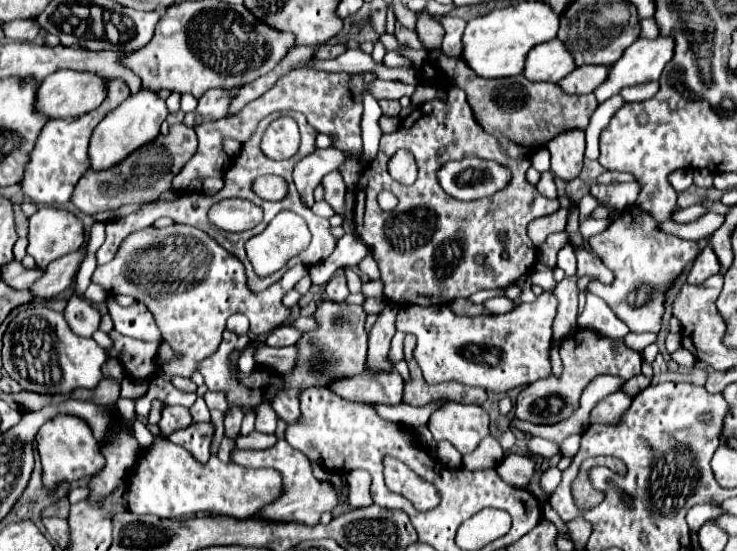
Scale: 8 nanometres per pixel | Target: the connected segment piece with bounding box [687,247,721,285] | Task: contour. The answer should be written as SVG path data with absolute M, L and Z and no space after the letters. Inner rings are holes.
M705 247L705 249L701 251L701 255L693 261L693 265L691 265L689 273L687 273L687 283L699 285L699 283L703 283L707 277L719 273L719 269L721 269L721 267L719 267L719 261L717 261L715 253L713 253L709 247Z

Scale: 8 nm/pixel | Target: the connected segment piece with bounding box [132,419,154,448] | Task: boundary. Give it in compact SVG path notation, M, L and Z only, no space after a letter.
M136 419L132 423L132 427L133 427L134 435L142 448L147 448L153 443L154 436L146 428L145 424L142 424L142 422Z

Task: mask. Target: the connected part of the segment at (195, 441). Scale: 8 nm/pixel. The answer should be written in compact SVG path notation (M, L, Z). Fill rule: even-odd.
M191 423L185 429L179 429L171 435L171 441L183 445L196 460L204 463L209 458L209 445L213 439L213 423Z

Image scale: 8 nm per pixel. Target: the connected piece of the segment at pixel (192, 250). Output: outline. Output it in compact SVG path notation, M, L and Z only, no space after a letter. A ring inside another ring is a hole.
M169 225L165 229L147 227L125 237L113 261L97 265L91 281L111 295L129 295L147 305L163 339L167 339L181 357L159 369L159 377L171 381L173 377L189 377L197 371L197 361L217 349L225 321L231 315L247 315L253 335L267 335L283 325L289 309L281 299L305 275L309 275L309 267L303 263L295 265L267 291L251 295L245 287L245 267L237 257L191 225Z

